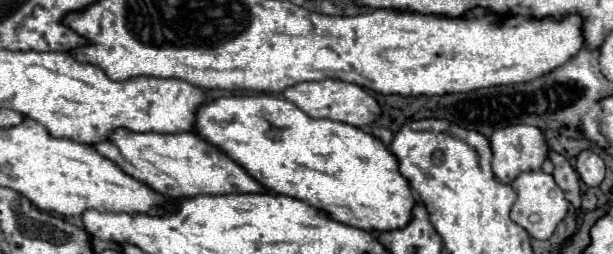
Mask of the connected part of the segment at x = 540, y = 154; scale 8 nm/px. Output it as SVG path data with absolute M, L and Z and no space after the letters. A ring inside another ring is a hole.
M516 124L500 128L490 136L492 146L492 172L504 184L514 182L522 172L540 170L548 156L548 144L538 128Z

